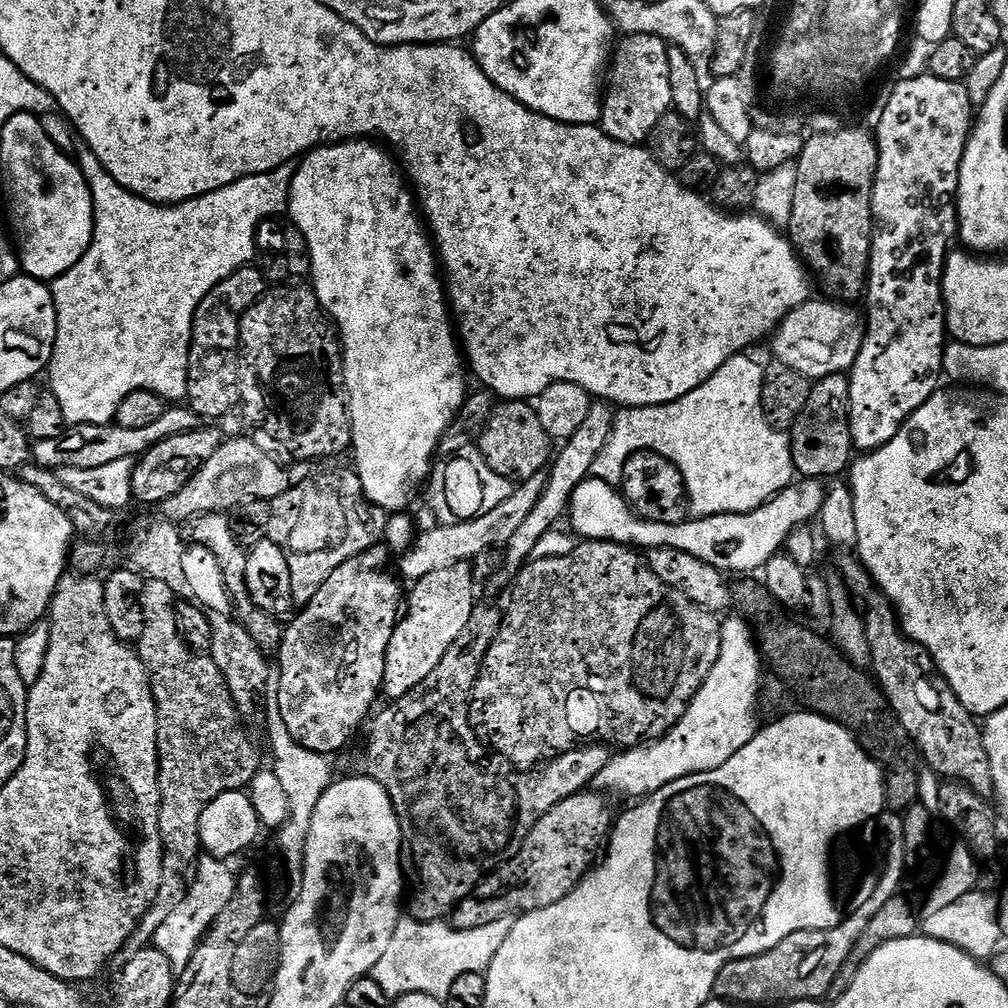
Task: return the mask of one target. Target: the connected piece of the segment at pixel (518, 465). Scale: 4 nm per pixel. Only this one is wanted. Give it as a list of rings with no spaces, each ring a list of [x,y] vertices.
[[[509,400],[497,405],[488,420],[488,429],[478,441],[480,453],[488,465],[498,475],[513,482],[521,482],[544,472],[554,456],[554,441],[546,434],[546,430],[542,430],[542,422],[538,422],[535,407],[522,400]]]

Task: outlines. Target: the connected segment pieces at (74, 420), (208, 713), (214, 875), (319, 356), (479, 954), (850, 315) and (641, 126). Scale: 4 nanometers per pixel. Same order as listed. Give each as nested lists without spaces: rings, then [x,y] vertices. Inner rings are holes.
[[[87,146],[81,147],[78,163],[82,174],[88,183],[88,189],[92,195],[94,206],[94,230],[92,231],[92,244],[86,250],[86,254],[66,274],[62,274],[56,280],[51,281],[52,297],[56,303],[56,317],[58,318],[58,330],[56,331],[56,345],[52,351],[52,363],[46,369],[46,376],[52,379],[51,392],[58,398],[62,405],[62,414],[66,414],[66,422],[69,426],[74,424],[110,424],[113,423],[116,407],[126,398],[126,394],[146,390],[164,397],[168,402],[180,402],[188,395],[188,359],[190,358],[190,346],[192,345],[192,327],[194,326],[194,314],[206,294],[218,286],[230,274],[234,274],[239,268],[245,267],[249,262],[257,259],[256,230],[264,223],[266,218],[272,218],[277,213],[284,214],[288,210],[288,195],[292,189],[292,179],[296,173],[295,163],[283,164],[266,174],[254,174],[244,176],[236,184],[226,186],[222,190],[214,190],[210,194],[202,194],[193,200],[187,200],[181,204],[153,204],[150,200],[144,200],[133,192],[128,192],[109,174],[102,162],[93,154]]]
[[[145,579],[142,604],[146,614],[146,630],[138,641],[140,661],[148,671],[152,697],[158,714],[158,754],[160,755],[160,818],[164,833],[164,849],[171,861],[188,863],[193,853],[201,853],[200,815],[214,798],[227,792],[247,789],[261,771],[260,752],[244,729],[245,721],[232,701],[226,678],[208,654],[191,651],[180,639],[176,621],[178,597],[172,587],[161,580]]]
[[[207,854],[201,855],[196,880],[193,882],[186,900],[156,932],[155,947],[160,948],[162,954],[166,954],[166,958],[170,958],[172,967],[177,970],[183,970],[187,966],[190,958],[196,953],[196,948],[203,941],[204,935],[208,933],[212,923],[218,918],[218,914],[222,914],[222,910],[226,910],[230,898],[234,898],[238,876],[235,871],[232,873],[224,864],[227,863],[223,859]]]
[[[276,286],[273,290],[265,291],[250,310],[244,312],[240,319],[240,404],[244,408],[244,416],[252,424],[265,428],[282,447],[293,452],[300,460],[324,460],[327,456],[336,456],[339,452],[347,453],[352,446],[352,417],[348,415],[348,397],[344,387],[344,354],[340,343],[340,333],[330,319],[320,299],[316,296],[315,288],[288,288],[292,286]]]
[[[507,916],[490,922],[490,926],[458,930],[448,922],[424,924],[420,920],[401,918],[394,938],[390,938],[390,946],[386,946],[386,954],[378,958],[378,966],[374,966],[370,978],[393,998],[421,992],[444,1001],[450,994],[450,986],[454,986],[462,974],[487,973],[494,954],[498,954],[502,942],[506,942],[506,934],[510,934],[512,921],[513,917]]]
[[[809,300],[791,311],[773,333],[770,342],[777,363],[790,366],[814,382],[851,371],[861,352],[866,326],[861,313],[859,316],[856,311],[837,305]]]
[[[650,34],[624,36],[621,41],[615,45],[610,60],[612,77],[606,80],[598,124],[607,136],[620,144],[640,146],[651,137],[654,126],[662,122],[665,114],[673,111],[667,58],[669,45]]]

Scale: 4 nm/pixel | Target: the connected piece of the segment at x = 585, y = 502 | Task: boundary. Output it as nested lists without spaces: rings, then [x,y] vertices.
[[[589,478],[587,480],[583,480],[582,483],[580,483],[579,486],[574,490],[574,494],[572,495],[572,502],[570,505],[570,520],[572,516],[573,529],[571,528],[571,531],[575,533],[577,537],[583,538],[584,540],[612,540],[616,544],[626,544],[637,550],[647,550],[650,548],[669,548],[670,550],[682,550],[686,554],[694,554],[694,558],[702,558],[702,562],[706,562],[710,566],[714,566],[719,572],[725,574],[731,574],[731,572],[744,572],[740,574],[752,574],[755,573],[752,572],[755,570],[755,568],[757,568],[757,570],[763,569],[765,564],[770,562],[772,556],[779,553],[781,549],[787,545],[788,539],[790,538],[790,534],[793,532],[793,530],[801,527],[801,525],[805,523],[804,500],[813,500],[813,502],[819,502],[824,499],[826,488],[825,485],[821,483],[821,481],[804,478],[799,482],[793,482],[789,484],[788,487],[783,488],[773,500],[769,500],[768,503],[763,504],[758,510],[754,510],[753,512],[743,512],[742,514],[718,514],[717,516],[702,517],[700,519],[689,518],[687,520],[683,520],[682,522],[678,522],[677,524],[667,524],[666,522],[643,520],[641,516],[636,515],[636,513],[632,511],[631,504],[629,504],[628,501],[624,499],[619,487],[607,484],[604,480],[599,478]]]

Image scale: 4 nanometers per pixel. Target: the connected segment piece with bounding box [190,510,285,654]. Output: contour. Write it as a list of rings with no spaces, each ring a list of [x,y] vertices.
[[[209,510],[195,517],[190,524],[192,527],[191,543],[214,554],[214,558],[217,559],[217,564],[221,568],[224,589],[231,601],[235,618],[247,628],[265,654],[275,653],[284,637],[285,625],[277,617],[266,614],[266,610],[262,610],[262,606],[258,606],[254,602],[254,598],[250,598],[250,590],[246,586],[248,552],[245,545],[241,544],[239,538],[236,537],[233,521],[229,517],[227,520],[224,516],[227,515],[223,511]]]

